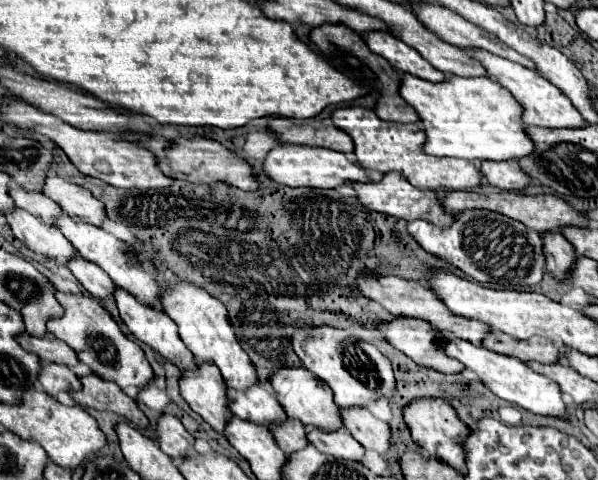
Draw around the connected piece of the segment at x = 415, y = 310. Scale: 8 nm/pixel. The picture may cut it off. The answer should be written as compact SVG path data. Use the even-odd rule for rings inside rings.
M360 277L358 281L358 289L362 291L362 295L366 295L372 301L378 301L388 313L392 313L394 317L412 317L412 319L424 319L432 325L436 325L436 329L440 333L444 333L446 337L452 339L464 339L470 341L474 345L482 345L484 337L490 333L490 327L484 325L482 321L476 319L466 319L460 315L454 315L444 303L442 299L428 287L424 287L418 281L406 281L400 277Z

